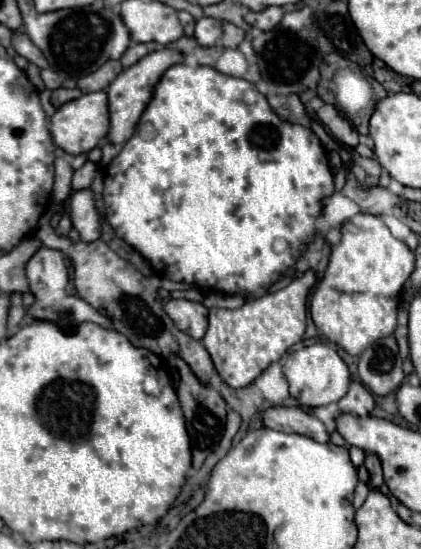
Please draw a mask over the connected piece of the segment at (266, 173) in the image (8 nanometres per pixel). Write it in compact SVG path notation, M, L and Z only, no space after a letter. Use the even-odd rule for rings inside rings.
M178 63L170 67L160 83L154 89L154 97L146 111L142 113L136 133L124 143L120 155L112 159L112 163L106 167L106 179L104 179L104 203L106 203L106 217L112 229L120 239L124 239L128 245L132 245L146 261L152 263L158 275L178 281L178 283L190 283L204 291L218 291L226 295L240 295L246 299L258 299L268 293L272 283L280 281L284 271L292 267L298 257L308 249L308 245L316 239L316 219L322 215L322 201L334 193L334 175L330 171L326 153L322 149L320 139L304 125L282 121L276 111L268 105L268 99L246 79L236 79L218 73L212 67L190 67L184 63ZM276 239L284 239L288 243L288 249L284 253L276 253L272 249Z

